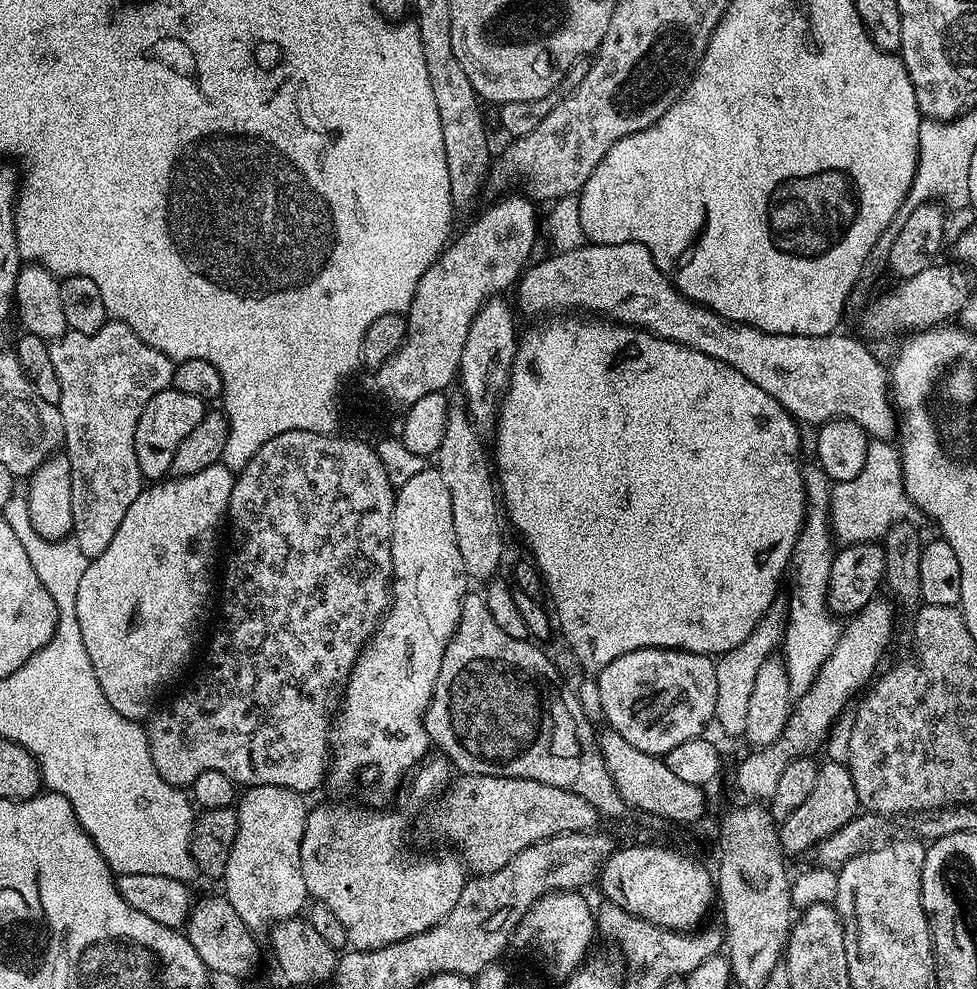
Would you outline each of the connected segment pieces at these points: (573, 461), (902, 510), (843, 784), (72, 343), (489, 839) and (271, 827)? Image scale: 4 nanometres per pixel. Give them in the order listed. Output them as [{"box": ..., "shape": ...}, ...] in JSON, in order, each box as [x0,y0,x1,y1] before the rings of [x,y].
[{"box":[494,314,806,674],"shape":[[[568,314],[563,318],[552,318],[549,324],[541,328],[532,328],[528,333],[521,335],[518,340],[516,357],[512,363],[512,379],[500,401],[498,415],[494,421],[496,428],[496,456],[494,452],[494,476],[498,481],[498,492],[502,497],[502,508],[506,513],[509,525],[516,527],[518,535],[524,539],[528,547],[527,555],[530,557],[540,576],[544,580],[546,596],[552,599],[551,607],[554,609],[554,620],[558,625],[558,632],[564,635],[568,648],[574,658],[584,658],[579,667],[598,674],[614,658],[622,658],[622,654],[630,654],[630,650],[642,650],[643,648],[681,648],[684,652],[693,652],[719,658],[724,653],[734,650],[758,626],[758,622],[766,614],[766,610],[776,599],[780,588],[780,579],[785,579],[792,563],[792,551],[800,537],[800,531],[804,525],[804,511],[806,510],[806,494],[804,493],[804,470],[802,459],[800,460],[800,428],[801,425],[793,420],[791,414],[780,405],[766,390],[754,386],[746,374],[738,374],[734,366],[726,366],[726,362],[718,362],[718,358],[710,358],[710,354],[702,354],[690,346],[682,346],[673,340],[667,340],[661,336],[653,336],[650,332],[642,332],[638,328],[629,328],[615,322],[605,322],[600,318],[585,318],[580,314]]]},{"box":[829,438,924,545],"shape":[[[874,438],[867,446],[867,458],[866,466],[856,478],[832,487],[829,520],[841,545],[881,541],[890,526],[899,521],[917,525],[924,516],[905,494],[899,449],[891,441]]]},{"box":[779,758,861,857],"shape":[[[831,758],[825,761],[820,764],[814,790],[806,802],[802,802],[802,806],[798,806],[790,818],[779,821],[780,847],[789,857],[800,856],[803,852],[811,853],[822,838],[834,834],[834,830],[842,830],[842,826],[846,826],[846,822],[853,820],[861,811],[858,790],[854,790],[854,778],[847,763]]]},{"box":[48,322,174,558],"shape":[[[119,322],[104,324],[102,330],[98,330],[94,334],[78,334],[69,330],[64,335],[59,336],[58,339],[51,341],[48,349],[50,350],[50,362],[54,362],[54,374],[58,374],[58,386],[62,386],[58,407],[62,414],[62,426],[64,427],[62,448],[70,462],[70,506],[72,507],[72,531],[70,536],[71,539],[76,541],[78,550],[82,550],[82,554],[86,554],[91,558],[102,554],[102,550],[106,550],[110,546],[115,532],[118,531],[118,526],[122,526],[122,518],[126,518],[126,510],[130,510],[134,498],[138,498],[138,494],[145,487],[144,476],[138,470],[138,454],[134,454],[134,430],[138,430],[138,418],[142,418],[142,410],[146,410],[146,402],[150,402],[150,398],[154,398],[154,394],[165,392],[170,387],[174,361],[166,354],[162,354],[162,350],[154,350],[154,346],[142,342],[140,334],[130,330],[130,326]]]},{"box":[433,774,602,876],"shape":[[[460,774],[435,804],[433,830],[464,848],[467,867],[482,876],[502,870],[502,866],[506,866],[514,854],[522,854],[526,846],[558,834],[593,831],[602,820],[590,802],[570,794],[570,790],[558,790],[558,786],[546,786],[546,782],[526,778]]]},{"box":[222,786,310,933],"shape":[[[254,786],[244,788],[235,805],[238,834],[222,877],[222,895],[238,910],[238,918],[253,933],[271,929],[281,920],[299,917],[310,897],[302,879],[300,851],[310,811],[305,797],[292,788]]]}]

